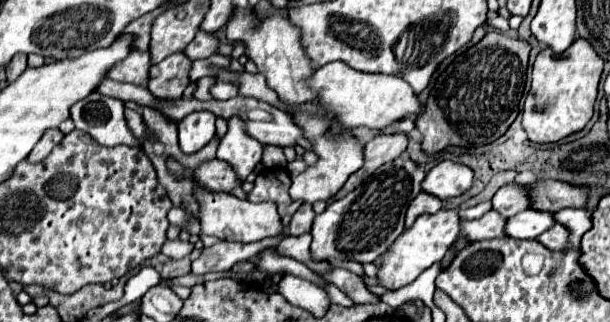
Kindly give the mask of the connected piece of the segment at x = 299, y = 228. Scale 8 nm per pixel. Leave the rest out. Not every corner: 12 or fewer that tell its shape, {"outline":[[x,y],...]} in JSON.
{"outline":[[309,203],[297,209],[289,235],[309,233],[315,213]]}

